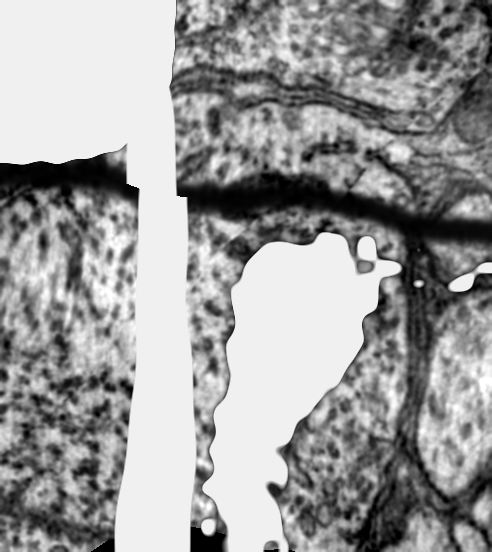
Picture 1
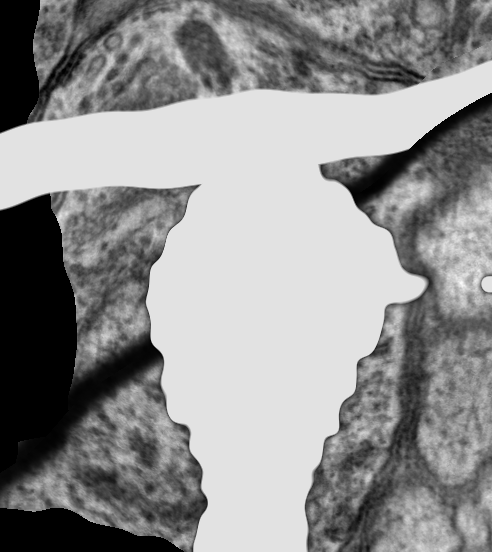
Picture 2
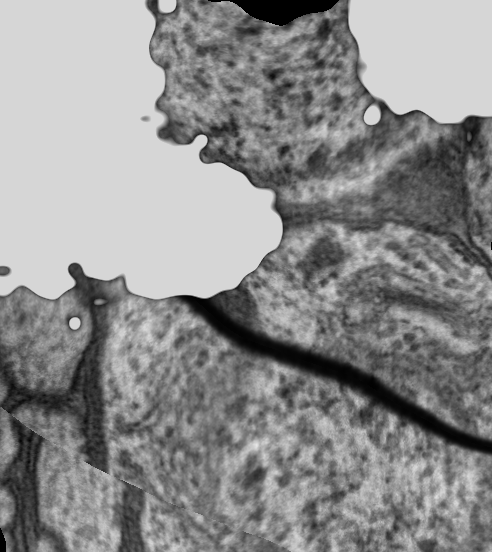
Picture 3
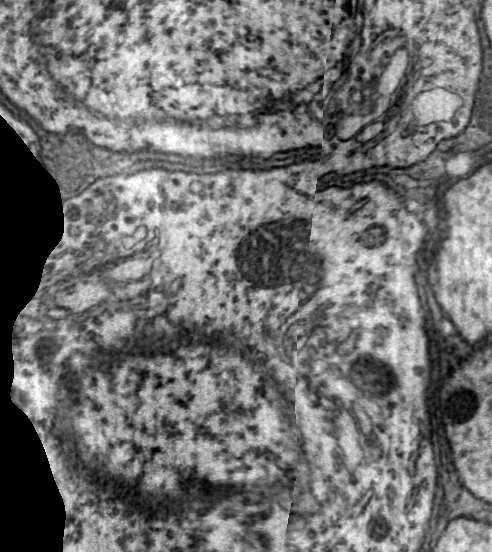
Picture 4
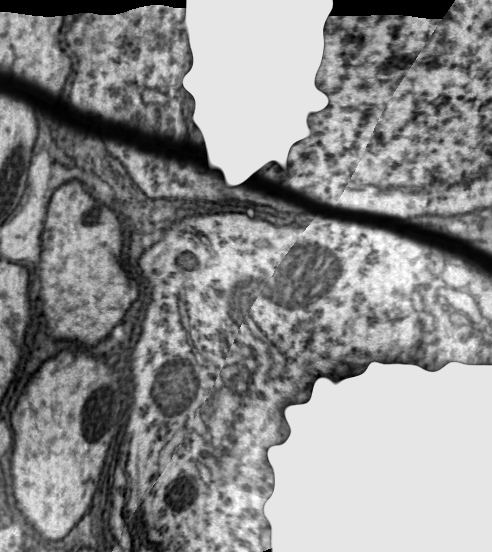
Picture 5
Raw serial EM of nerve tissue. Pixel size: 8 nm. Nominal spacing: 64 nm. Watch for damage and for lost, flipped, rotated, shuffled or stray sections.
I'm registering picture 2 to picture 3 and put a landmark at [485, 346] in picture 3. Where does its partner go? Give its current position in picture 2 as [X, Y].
[76, 262]

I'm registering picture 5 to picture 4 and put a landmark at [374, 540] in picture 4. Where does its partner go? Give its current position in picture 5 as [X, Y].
[184, 507]

